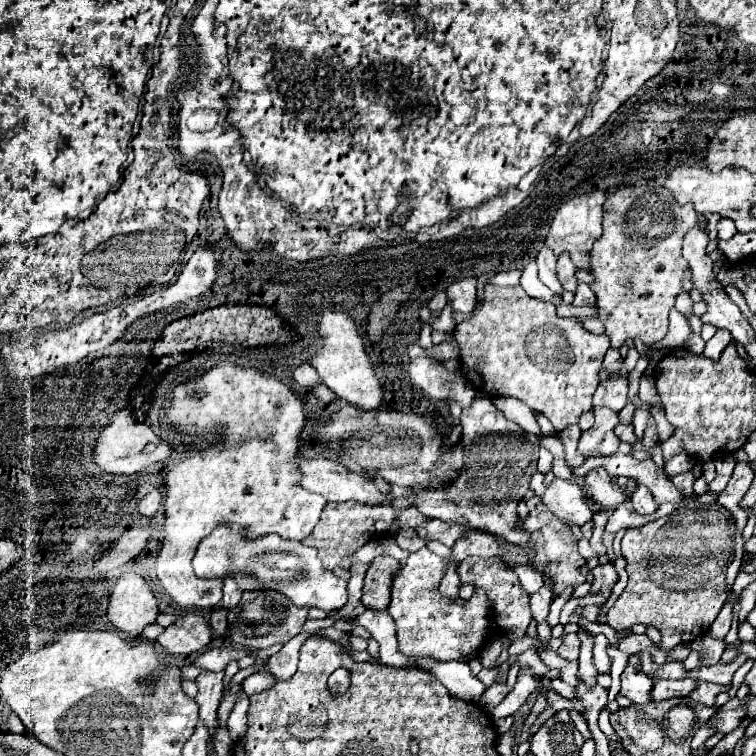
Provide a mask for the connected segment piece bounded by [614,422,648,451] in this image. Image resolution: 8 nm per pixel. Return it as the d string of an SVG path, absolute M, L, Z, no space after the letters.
M618 422L618 426L614 428L614 434L620 438L621 441L628 442L634 450L648 451L644 448L642 440L639 440L634 433L632 424L624 424L624 422Z

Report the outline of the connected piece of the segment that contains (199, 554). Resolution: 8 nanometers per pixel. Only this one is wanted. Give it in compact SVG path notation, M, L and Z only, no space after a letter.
M218 524L206 538L200 540L198 550L194 554L192 566L198 578L234 578L240 590L276 590L284 596L288 596L296 606L316 606L322 608L326 612L342 608L346 604L346 580L336 578L330 570L326 570L322 566L322 562L316 556L314 548L304 546L302 542L296 540L288 540L282 538L278 534L266 534L266 536L256 536L256 540L252 536L244 536L246 530L244 528L234 528L230 524Z

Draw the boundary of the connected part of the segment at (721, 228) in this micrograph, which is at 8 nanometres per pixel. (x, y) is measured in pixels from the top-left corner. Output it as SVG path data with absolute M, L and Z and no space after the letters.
M722 218L722 220L718 222L716 230L718 230L718 238L732 238L732 236L736 234L736 226L734 226L734 222L728 220L728 218Z

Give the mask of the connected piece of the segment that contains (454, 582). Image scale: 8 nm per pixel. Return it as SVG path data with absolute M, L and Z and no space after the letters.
M450 562L448 564L445 577L441 580L439 591L442 596L448 596L450 600L456 600L458 596L458 564L456 562Z

